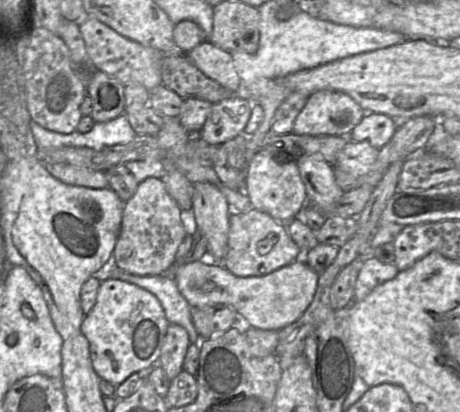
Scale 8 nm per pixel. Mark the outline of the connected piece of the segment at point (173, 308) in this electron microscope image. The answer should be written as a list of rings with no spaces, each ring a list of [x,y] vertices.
[[[110,264],[104,265],[94,276],[100,281],[110,277],[117,278],[152,293],[160,302],[169,324],[183,327],[188,334],[190,343],[201,341],[191,319],[191,307],[179,292],[171,274],[137,276],[125,273]]]

